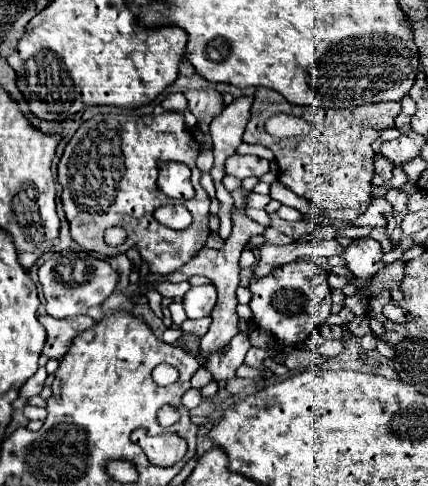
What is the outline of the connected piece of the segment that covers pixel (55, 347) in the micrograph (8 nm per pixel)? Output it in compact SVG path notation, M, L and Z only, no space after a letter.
M39 315L39 323L47 331L47 343L43 347L43 355L47 359L61 359L71 341L85 329L89 329L95 321L87 315L77 315L71 319L53 319L49 315Z

